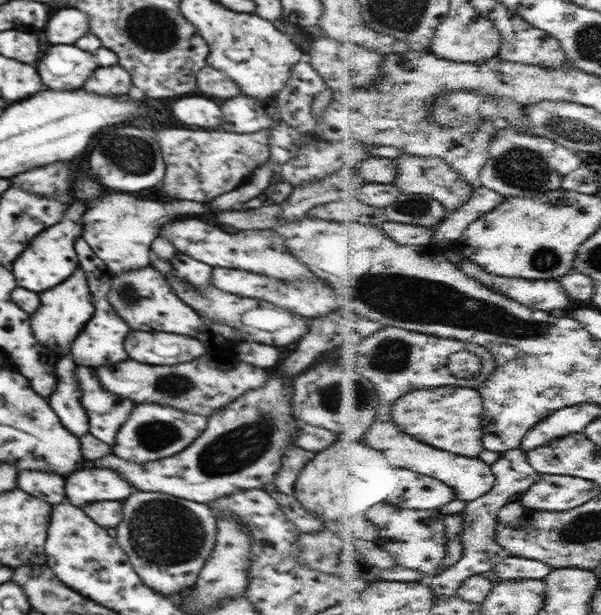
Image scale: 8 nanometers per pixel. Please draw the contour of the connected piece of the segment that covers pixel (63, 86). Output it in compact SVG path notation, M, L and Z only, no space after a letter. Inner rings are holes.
M76 45L52 46L38 62L38 72L42 82L54 90L78 90L86 82L86 78L99 66L93 61L94 55L84 49L76 48Z

